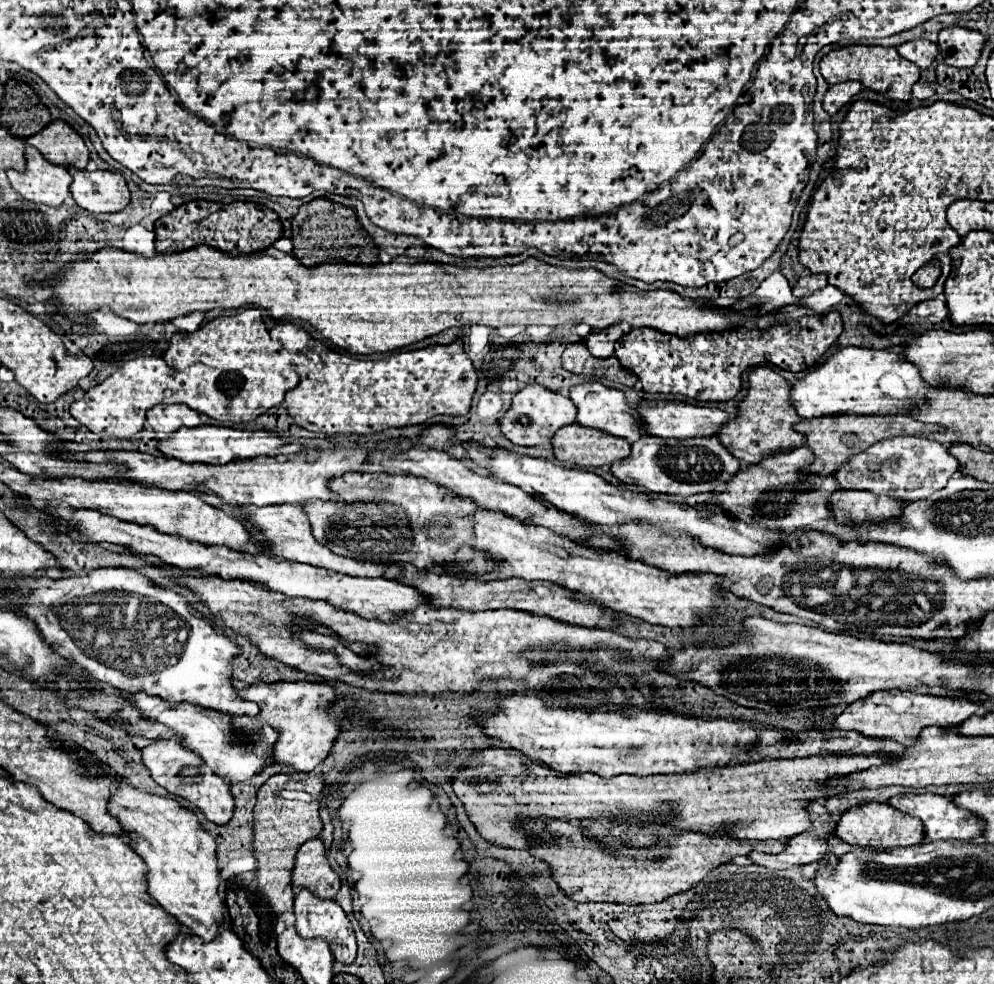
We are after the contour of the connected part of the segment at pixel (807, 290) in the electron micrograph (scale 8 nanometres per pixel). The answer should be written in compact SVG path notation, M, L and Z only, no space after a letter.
M804 272L804 274L800 276L800 280L796 282L796 286L792 288L792 294L794 294L796 298L804 298L804 296L814 294L816 290L826 288L826 284L828 284L826 274L810 274L810 272Z

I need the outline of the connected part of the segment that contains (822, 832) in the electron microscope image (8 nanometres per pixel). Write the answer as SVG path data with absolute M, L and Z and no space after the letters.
M810 812L810 818L812 818L812 830L806 830L804 834L796 834L796 838L788 838L786 840L788 846L784 846L784 850L780 854L752 852L748 858L754 864L766 866L770 870L786 870L792 866L822 860L822 856L828 850L828 846L826 846L828 834L834 832L836 820L828 814L828 822L826 822L824 816L818 816L814 812Z

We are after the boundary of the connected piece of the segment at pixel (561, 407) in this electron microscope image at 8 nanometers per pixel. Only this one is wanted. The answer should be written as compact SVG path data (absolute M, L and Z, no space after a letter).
M526 386L520 392L514 394L512 406L510 410L500 418L500 426L502 426L502 434L520 446L542 446L542 444L550 444L552 436L558 428L566 426L566 424L574 424L576 422L576 406L570 398L552 392L544 386Z

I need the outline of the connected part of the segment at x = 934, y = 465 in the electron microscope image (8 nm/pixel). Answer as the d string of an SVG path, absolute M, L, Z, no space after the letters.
M898 436L898 438L888 438L882 440L874 446L870 446L866 452L852 456L846 464L842 464L836 472L836 478L842 488L852 488L852 490L868 490L872 494L884 494L890 498L900 498L904 502L910 500L922 500L928 498L934 490L940 490L946 486L946 482L960 470L960 464L952 454L948 454L948 448L936 440L922 438L922 436Z

